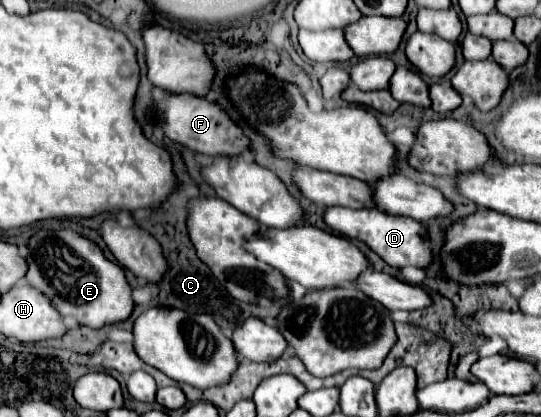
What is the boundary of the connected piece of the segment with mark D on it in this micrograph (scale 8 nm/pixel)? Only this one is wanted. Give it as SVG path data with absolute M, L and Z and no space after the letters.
M329 206L325 208L323 220L327 226L331 226L337 234L351 238L351 240L361 240L365 242L375 254L379 254L389 266L403 268L403 266L417 266L425 268L431 260L431 244L427 238L427 230L421 222L405 216L391 216L385 214L377 208L345 208L345 206Z

